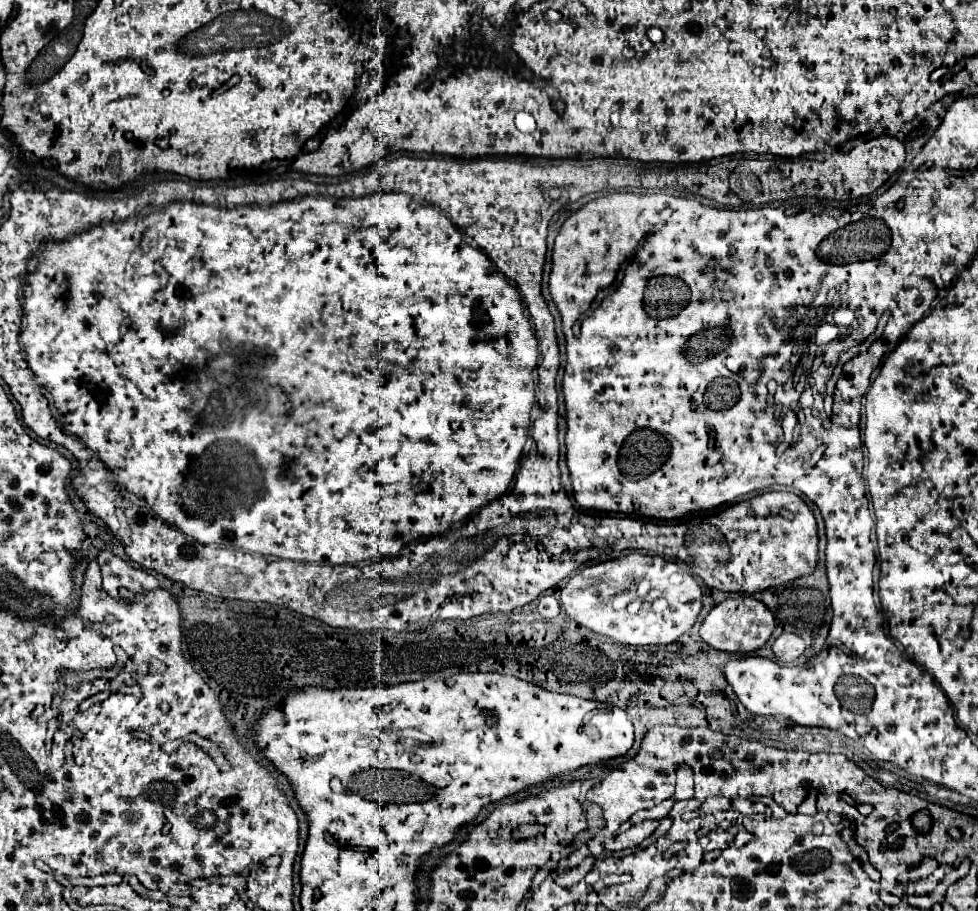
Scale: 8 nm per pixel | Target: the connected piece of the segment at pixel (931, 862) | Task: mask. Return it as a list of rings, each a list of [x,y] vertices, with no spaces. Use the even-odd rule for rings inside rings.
[[[923,858],[920,864],[913,868],[912,875],[929,875],[931,871],[935,871],[939,866],[939,863],[934,858]]]

